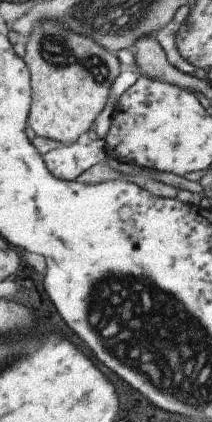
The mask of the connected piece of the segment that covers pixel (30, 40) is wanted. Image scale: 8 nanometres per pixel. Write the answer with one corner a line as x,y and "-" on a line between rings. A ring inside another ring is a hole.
53,18
39,22
24,39
27,45
22,59
32,75
33,102
28,124
37,136
57,140
65,145
85,141
86,131
93,127
98,115
102,113
110,98
111,88
122,73
119,71
117,55
91,36
73,31

